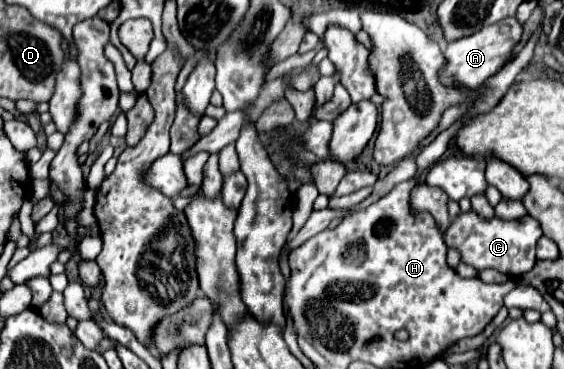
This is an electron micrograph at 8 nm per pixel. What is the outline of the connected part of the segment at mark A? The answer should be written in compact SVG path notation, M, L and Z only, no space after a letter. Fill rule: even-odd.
M504 18L498 24L484 26L484 30L478 30L476 34L464 36L456 42L448 42L444 48L446 64L440 70L440 82L446 86L460 86L460 88L480 88L486 78L496 74L504 62L510 56L510 50L516 46L516 42L522 36L522 24L518 24L516 18Z

